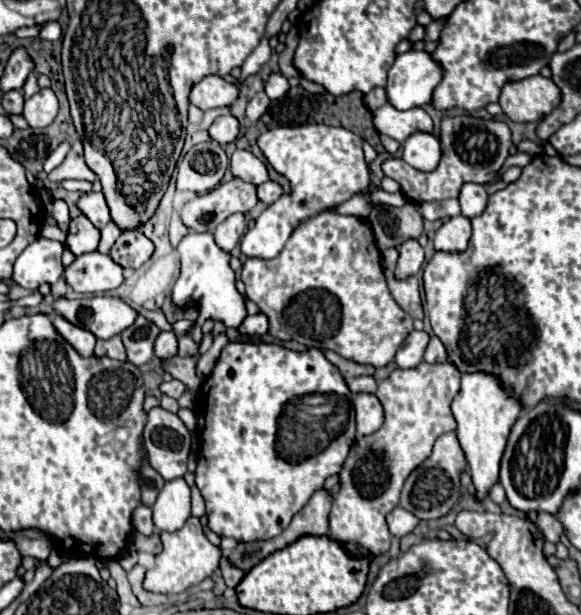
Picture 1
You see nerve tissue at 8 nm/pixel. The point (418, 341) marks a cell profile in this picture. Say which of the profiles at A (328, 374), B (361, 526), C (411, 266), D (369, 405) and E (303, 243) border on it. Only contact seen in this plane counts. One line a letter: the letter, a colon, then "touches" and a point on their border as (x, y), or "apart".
A: apart
B: touches (410, 367)
C: apart
D: apart
E: touches (402, 343)

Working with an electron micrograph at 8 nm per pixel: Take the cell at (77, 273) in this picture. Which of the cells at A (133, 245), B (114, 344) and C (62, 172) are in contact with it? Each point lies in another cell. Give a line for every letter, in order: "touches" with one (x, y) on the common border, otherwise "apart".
A: touches (116, 261)
B: apart
C: apart

